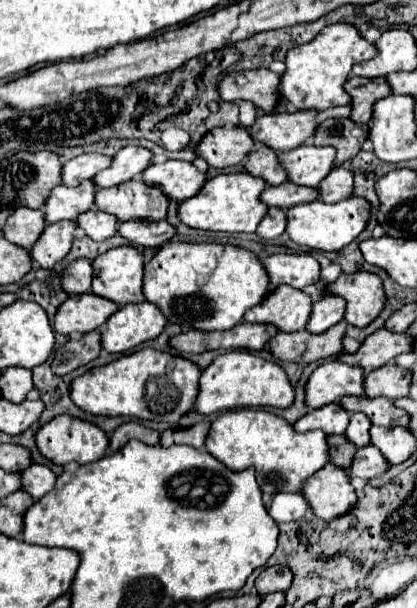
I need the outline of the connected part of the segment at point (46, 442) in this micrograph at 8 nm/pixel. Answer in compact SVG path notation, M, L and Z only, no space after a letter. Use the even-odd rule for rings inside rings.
M75 417L51 419L35 433L35 443L37 443L37 449L41 451L41 455L47 457L55 465L67 465L71 461L75 461L79 465L95 463L107 453L107 447L109 447L109 439L107 439L105 431L101 431L97 425L93 425L89 421L81 421Z

